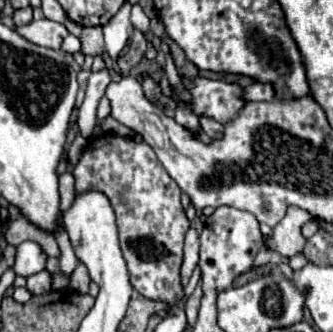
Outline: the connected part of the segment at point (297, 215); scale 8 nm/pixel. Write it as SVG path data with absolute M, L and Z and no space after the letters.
M291 205L291 209L287 209L285 219L273 229L273 233L263 237L263 247L281 257L293 257L293 255L301 253L305 247L305 237L301 235L301 225L307 221L313 221L313 219L315 217L311 217L311 213L307 213L305 209Z

